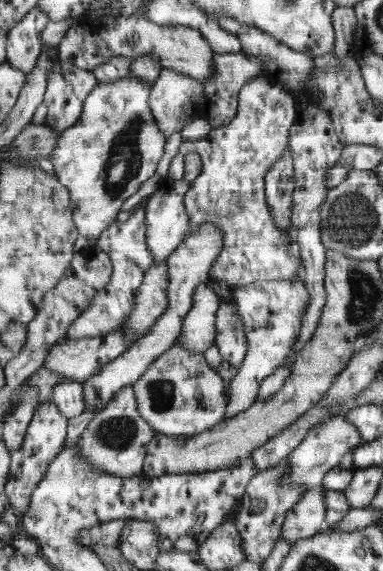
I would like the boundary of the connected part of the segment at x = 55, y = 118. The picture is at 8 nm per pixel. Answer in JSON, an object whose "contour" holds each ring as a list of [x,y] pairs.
{"contour":[[[55,61],[44,98],[48,112],[45,123],[62,134],[79,122],[89,93],[99,80],[93,71],[88,71],[70,61]]]}

